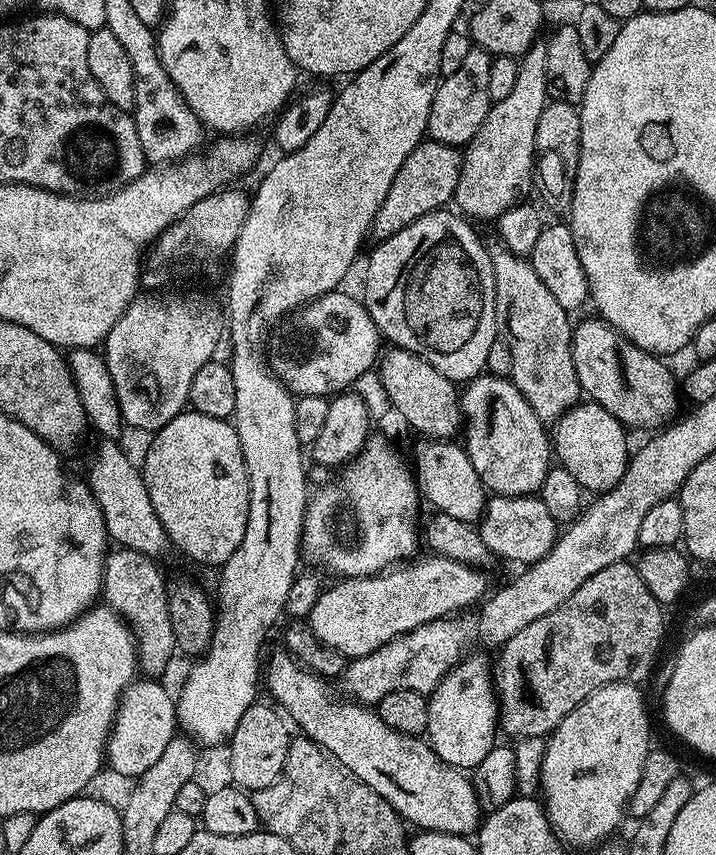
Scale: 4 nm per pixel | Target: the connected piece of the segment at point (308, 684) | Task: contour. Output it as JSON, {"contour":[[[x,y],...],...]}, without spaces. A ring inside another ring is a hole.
{"contour":[[[279,651],[266,660],[268,692],[303,735],[378,793],[401,821],[408,823],[409,820],[420,830],[449,832],[455,836],[471,837],[479,829],[480,803],[471,779],[461,769],[440,760],[431,744],[423,739],[386,726],[375,707],[351,698],[339,700],[325,677],[308,671],[291,652]]]}

